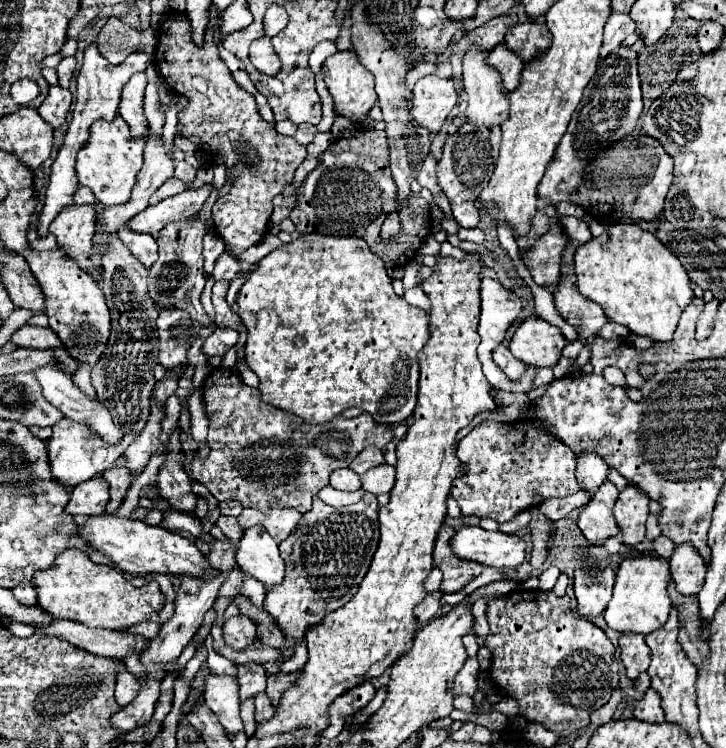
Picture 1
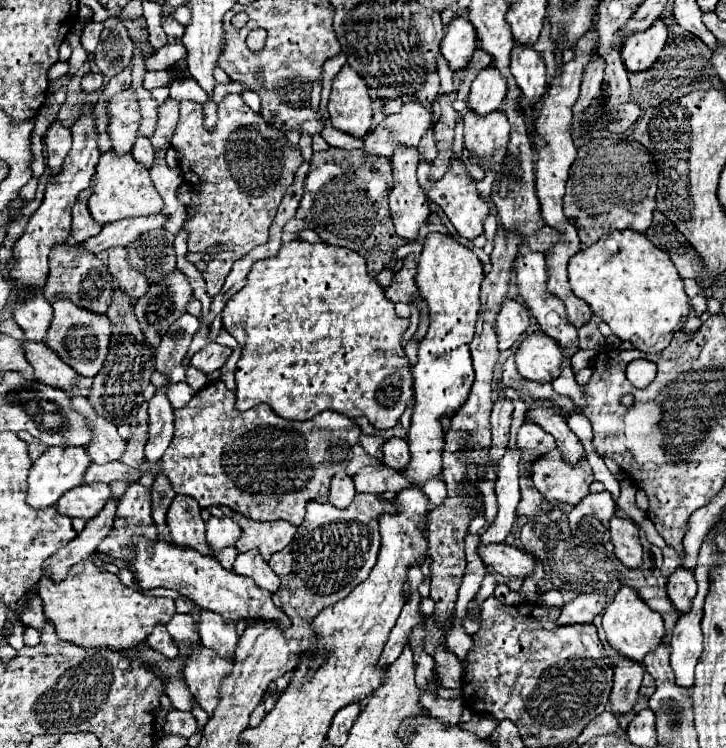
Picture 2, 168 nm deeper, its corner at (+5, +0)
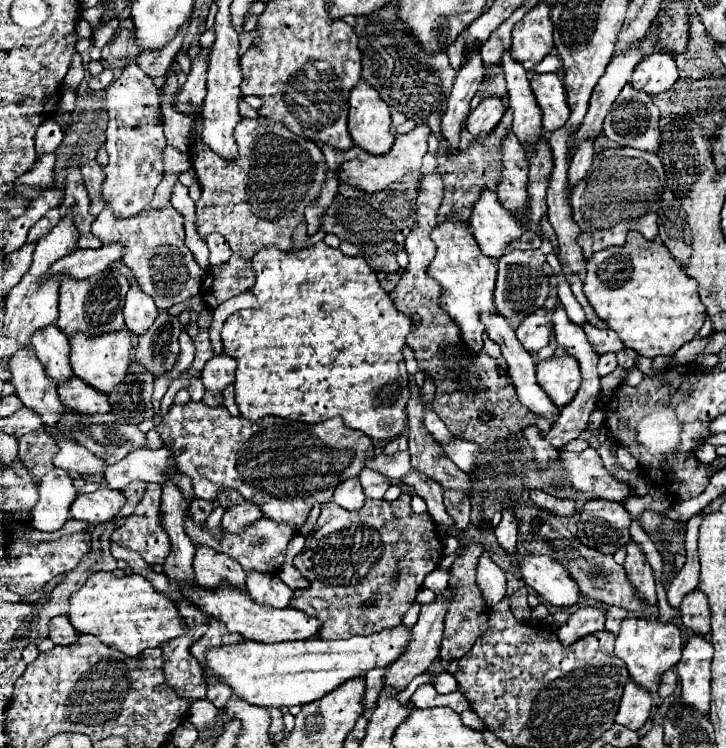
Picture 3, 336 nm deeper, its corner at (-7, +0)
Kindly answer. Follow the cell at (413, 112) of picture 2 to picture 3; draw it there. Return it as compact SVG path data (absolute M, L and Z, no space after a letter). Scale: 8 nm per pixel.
M424 124L416 126L410 134L396 134L394 146L392 146L392 150L388 154L384 154L384 156L372 156L368 152L360 152L354 160L350 160L350 162L346 162L346 164L340 166L340 170L336 172L336 180L340 184L362 188L368 194L386 190L390 184L398 182L408 172L416 172L416 170L422 168L422 156L428 150L428 144L426 144L428 134L430 134L430 128L424 126Z

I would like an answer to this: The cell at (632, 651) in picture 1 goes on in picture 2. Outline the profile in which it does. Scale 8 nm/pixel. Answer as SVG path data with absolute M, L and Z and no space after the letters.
M620 656L618 664L614 668L614 688L610 694L612 712L624 714L624 712L632 710L632 706L638 700L638 688L642 682L642 674L644 674L642 664L636 664L634 660Z

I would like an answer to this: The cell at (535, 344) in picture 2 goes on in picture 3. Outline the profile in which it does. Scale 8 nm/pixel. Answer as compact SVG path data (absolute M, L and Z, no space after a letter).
M552 356L536 366L538 384L552 396L558 408L564 408L580 388L580 370L572 356Z

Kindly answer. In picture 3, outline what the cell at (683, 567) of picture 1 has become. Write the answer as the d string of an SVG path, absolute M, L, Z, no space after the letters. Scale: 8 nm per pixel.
M694 590L688 596L684 596L682 606L680 606L680 616L684 626L692 634L706 636L710 632L710 608L708 608L708 598Z

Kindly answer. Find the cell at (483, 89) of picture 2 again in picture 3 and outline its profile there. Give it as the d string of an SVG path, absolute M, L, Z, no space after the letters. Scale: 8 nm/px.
M484 98L482 104L468 116L466 130L476 142L482 142L500 122L504 114L504 104L500 98Z

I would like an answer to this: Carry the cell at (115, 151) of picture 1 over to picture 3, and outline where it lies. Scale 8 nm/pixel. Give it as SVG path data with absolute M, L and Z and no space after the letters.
M172 206L164 210L146 210L128 220L116 220L112 210L104 208L92 224L92 234L100 238L102 244L118 242L124 246L124 256L120 260L132 270L138 286L154 298L158 310L168 310L200 292L206 272L184 246L182 216Z

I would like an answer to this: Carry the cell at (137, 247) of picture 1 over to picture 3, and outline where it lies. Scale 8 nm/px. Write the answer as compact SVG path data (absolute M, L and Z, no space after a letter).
M134 284L130 288L130 292L126 294L122 312L124 312L126 330L134 336L142 336L154 324L154 320L158 316L158 308L156 308L152 296L144 294L138 284Z

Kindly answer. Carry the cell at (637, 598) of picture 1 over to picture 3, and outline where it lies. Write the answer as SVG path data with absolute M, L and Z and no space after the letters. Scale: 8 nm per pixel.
M626 618L622 622L620 634L616 636L614 654L626 662L630 672L630 680L644 688L650 694L658 692L662 674L676 666L682 656L682 638L680 630L674 624L662 624L658 620L644 620L644 618Z

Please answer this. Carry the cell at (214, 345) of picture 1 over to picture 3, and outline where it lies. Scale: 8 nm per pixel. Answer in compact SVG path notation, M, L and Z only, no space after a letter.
M220 354L206 362L206 368L202 372L202 384L208 392L220 394L228 384L234 382L234 376L236 376L236 360L232 360L226 354Z

